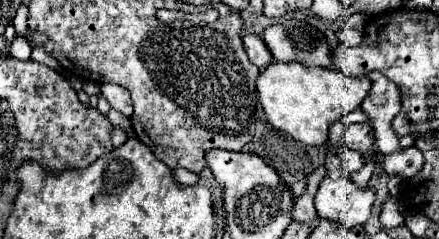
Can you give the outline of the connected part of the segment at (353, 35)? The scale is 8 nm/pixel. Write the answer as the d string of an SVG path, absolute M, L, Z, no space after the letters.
M343 26L337 34L339 34L341 44L345 44L345 46L357 46L363 40L363 34L359 30L349 28L349 26Z

